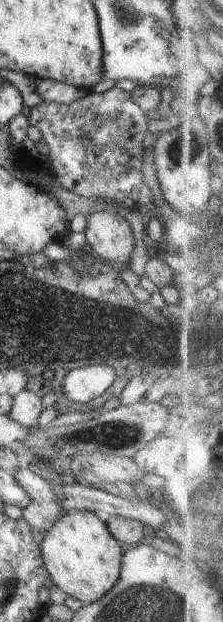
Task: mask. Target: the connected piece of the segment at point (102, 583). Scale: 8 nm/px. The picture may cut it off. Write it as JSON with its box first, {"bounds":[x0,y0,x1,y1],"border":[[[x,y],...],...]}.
{"bounds":[39,511,123,604],"border":[[[92,511],[65,512],[46,529],[39,547],[42,562],[54,584],[83,604],[97,601],[119,579],[123,545],[111,535],[106,522]]]}

